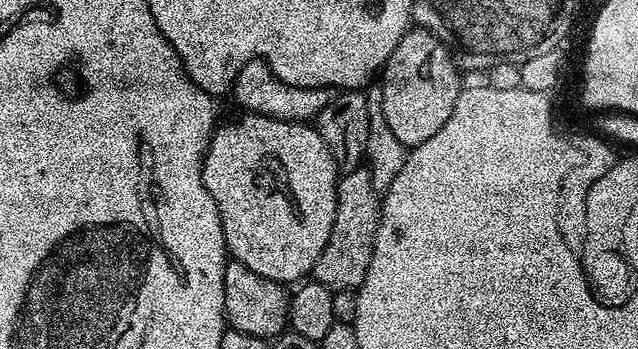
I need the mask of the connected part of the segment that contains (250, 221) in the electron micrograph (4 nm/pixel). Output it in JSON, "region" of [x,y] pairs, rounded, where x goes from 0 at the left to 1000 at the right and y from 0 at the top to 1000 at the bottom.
{"region":[[[390,318],[381,330],[384,335],[371,347],[346,355],[332,384],[326,436],[320,441],[323,547],[329,547],[345,607],[359,728],[417,799],[464,811],[487,785],[524,650],[530,516],[527,458],[517,444],[517,421],[511,421],[502,378],[487,355],[444,347]]]}

